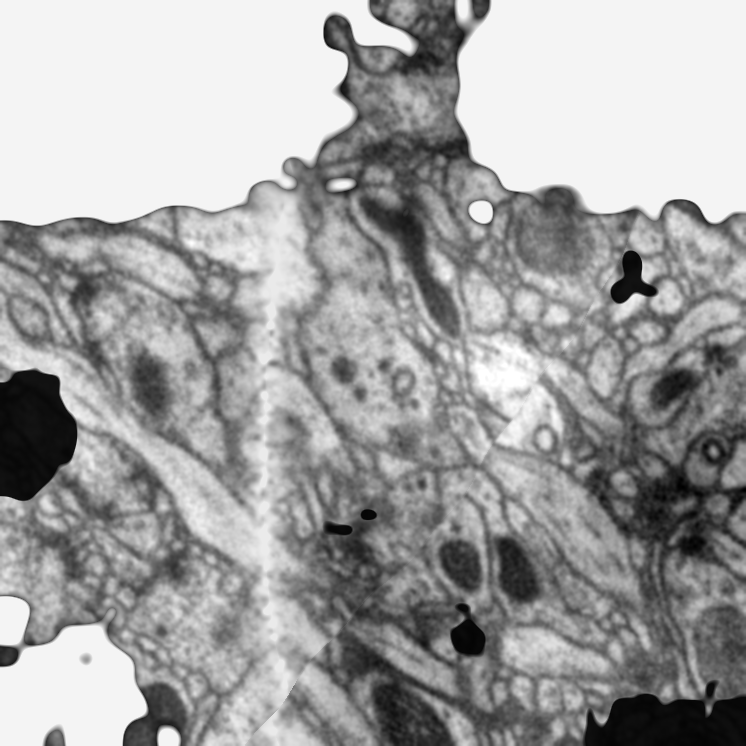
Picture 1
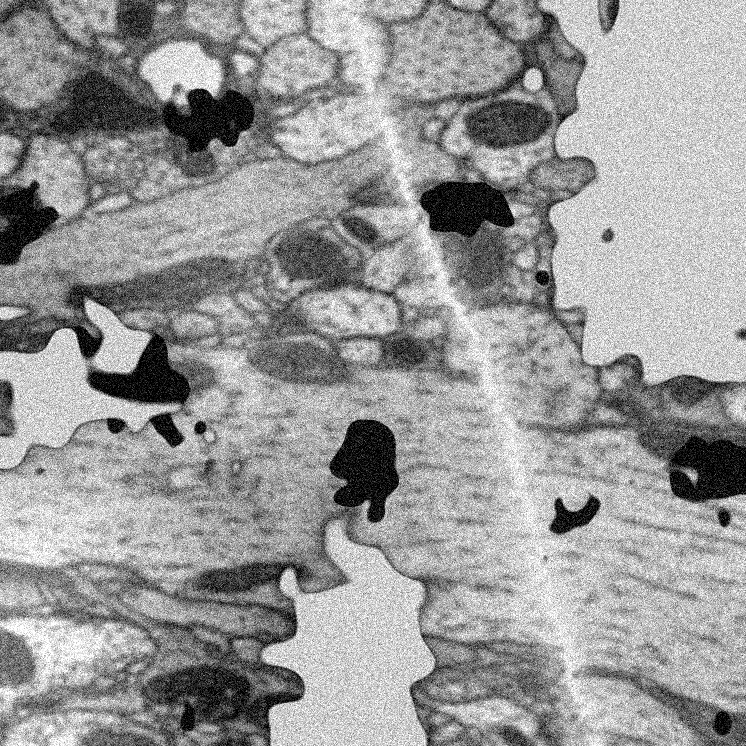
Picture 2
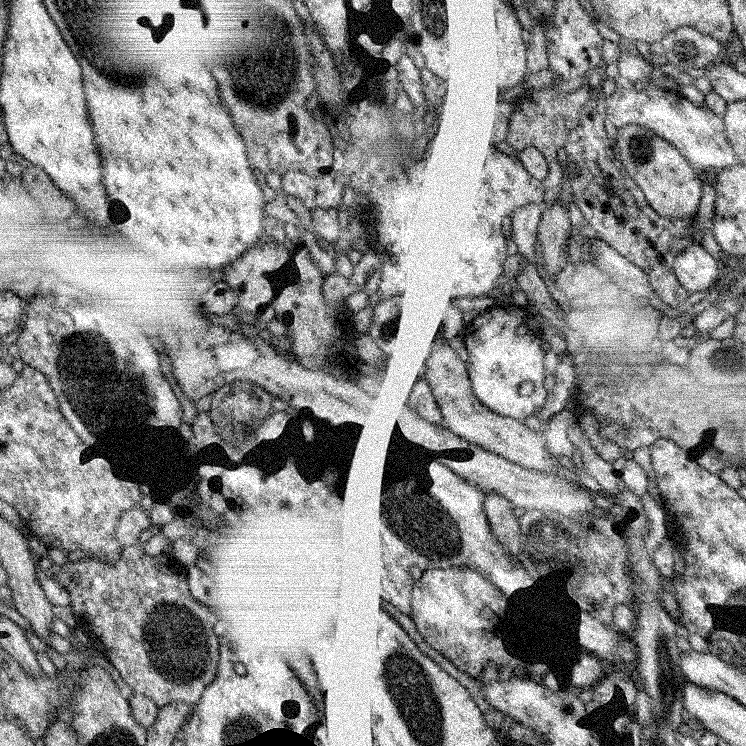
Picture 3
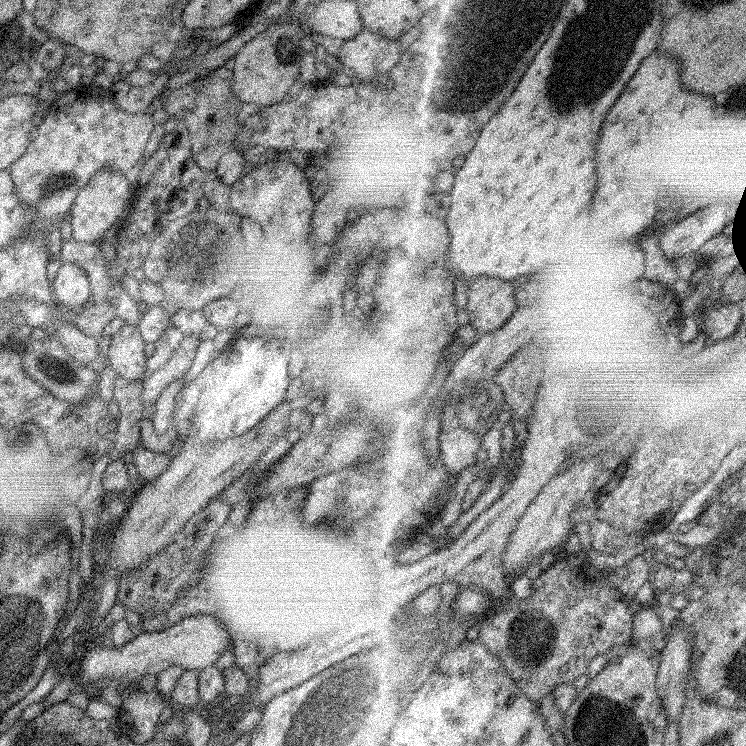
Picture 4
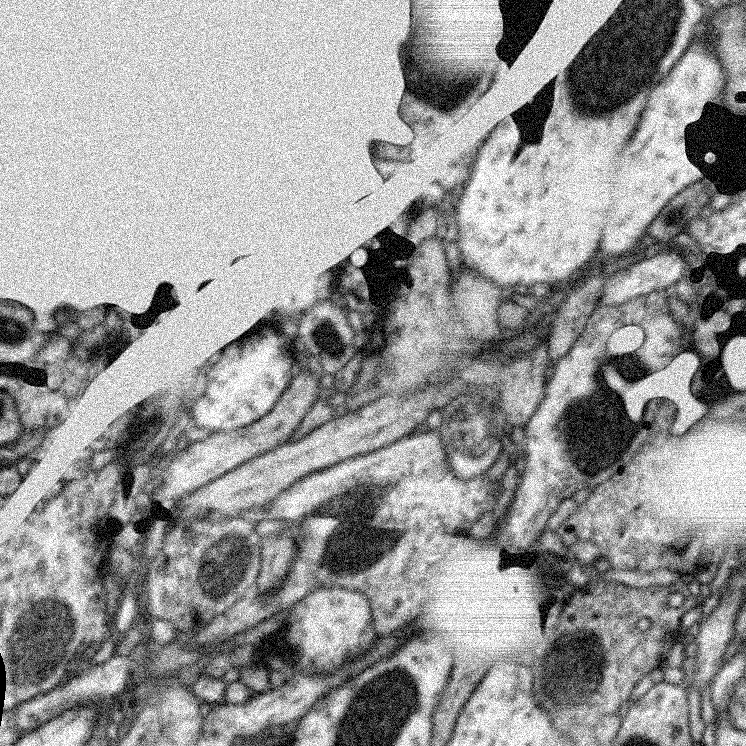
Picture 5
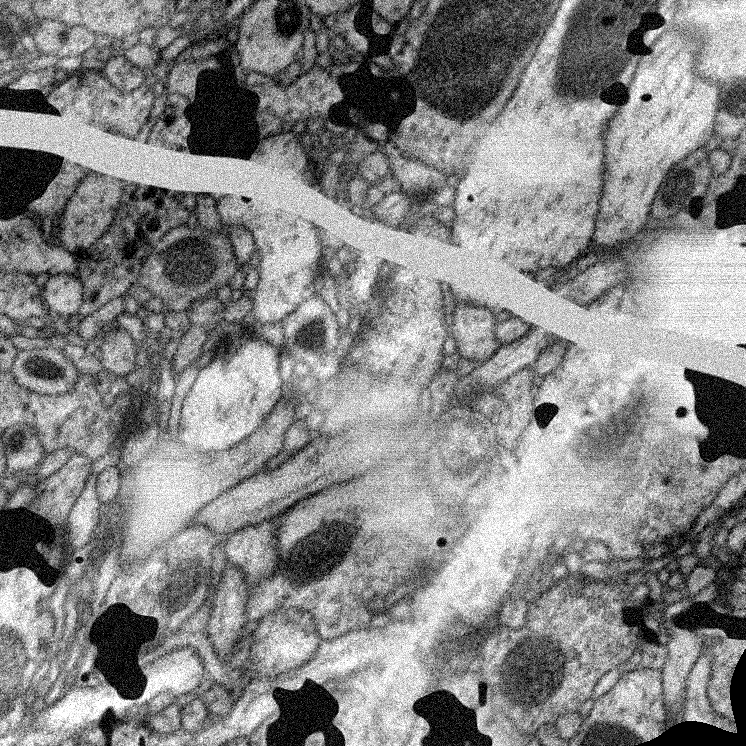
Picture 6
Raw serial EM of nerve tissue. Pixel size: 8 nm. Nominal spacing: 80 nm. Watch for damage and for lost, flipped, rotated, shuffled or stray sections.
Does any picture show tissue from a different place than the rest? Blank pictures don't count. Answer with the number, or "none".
2

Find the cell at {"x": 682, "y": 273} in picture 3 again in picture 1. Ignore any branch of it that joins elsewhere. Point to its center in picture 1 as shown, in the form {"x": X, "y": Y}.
{"x": 665, "y": 300}

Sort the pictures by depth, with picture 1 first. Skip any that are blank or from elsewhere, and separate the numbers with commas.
1, 4, 6, 5, 3

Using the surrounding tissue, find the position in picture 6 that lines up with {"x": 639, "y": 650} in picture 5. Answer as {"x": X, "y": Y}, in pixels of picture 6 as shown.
{"x": 609, "y": 642}

